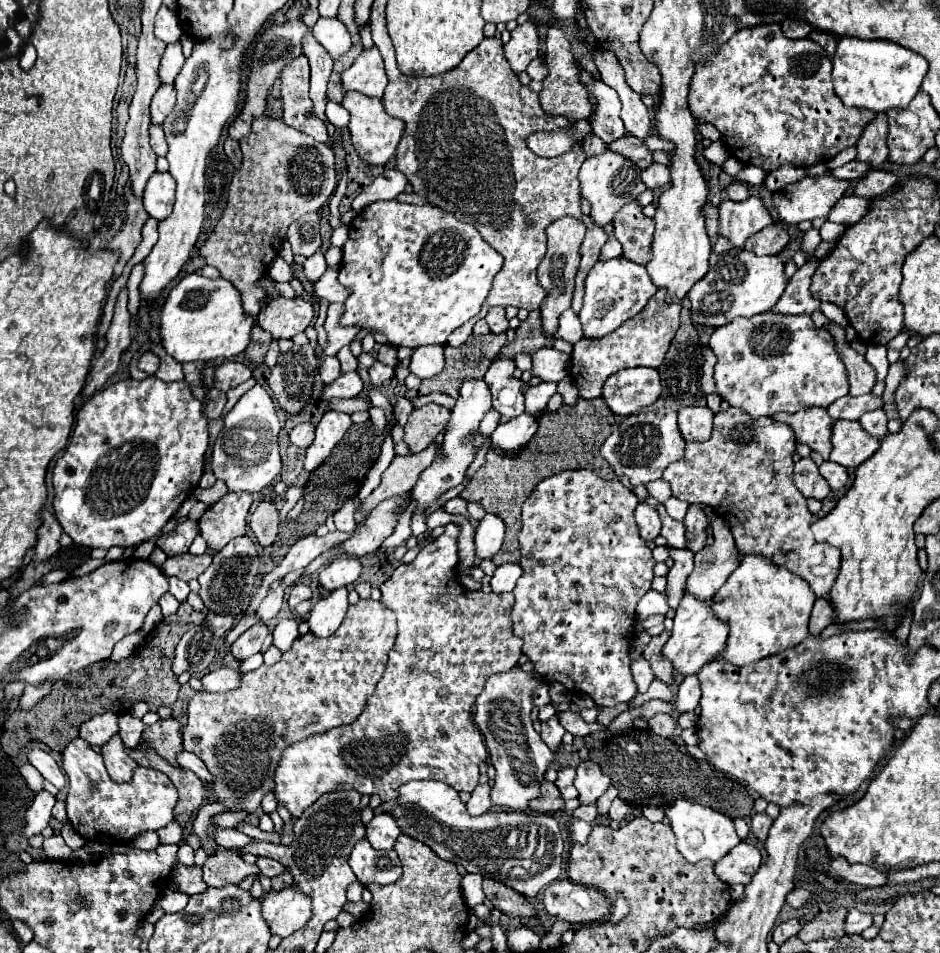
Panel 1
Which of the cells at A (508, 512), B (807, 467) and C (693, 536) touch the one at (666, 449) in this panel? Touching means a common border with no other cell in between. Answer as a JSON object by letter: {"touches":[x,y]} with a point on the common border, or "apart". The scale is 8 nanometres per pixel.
{"A":{"touches":[601,446]},"B":"apart","C":"apart"}

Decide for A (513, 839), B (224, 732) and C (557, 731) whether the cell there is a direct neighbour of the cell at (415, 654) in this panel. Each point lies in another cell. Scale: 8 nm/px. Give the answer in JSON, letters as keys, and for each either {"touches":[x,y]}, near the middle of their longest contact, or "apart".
{"A":{"touches":[421,779]},"B":{"touches":[326,731]},"C":"apart"}

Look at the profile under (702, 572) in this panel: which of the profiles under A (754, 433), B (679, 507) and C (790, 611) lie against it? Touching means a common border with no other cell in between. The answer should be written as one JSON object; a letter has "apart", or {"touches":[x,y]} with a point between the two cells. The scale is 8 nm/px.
{"A":{"touches":[731,533]},"B":"apart","C":{"touches":[729,576]}}

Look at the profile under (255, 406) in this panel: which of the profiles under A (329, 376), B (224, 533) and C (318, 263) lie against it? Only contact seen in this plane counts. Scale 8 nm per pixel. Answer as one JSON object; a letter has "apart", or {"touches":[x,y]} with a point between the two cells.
{"A":"apart","B":{"touches":[240,491]},"C":"apart"}

